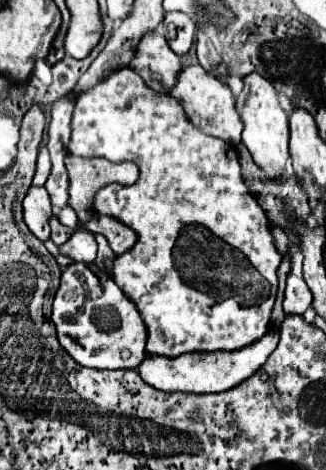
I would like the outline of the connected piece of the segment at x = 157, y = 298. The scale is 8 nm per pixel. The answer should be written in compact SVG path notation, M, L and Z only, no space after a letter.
M124 67L120 71L114 71L108 79L104 79L94 89L78 95L76 109L74 109L74 115L72 115L72 139L70 139L68 151L72 155L80 155L80 157L104 157L110 163L132 161L140 169L140 177L134 185L106 185L104 189L100 189L94 197L92 207L98 215L114 217L114 219L122 221L124 225L132 227L134 233L138 235L136 245L130 251L114 257L112 279L136 303L136 307L138 307L138 311L140 311L140 315L142 315L142 319L148 327L148 341L146 341L146 351L148 353L164 355L164 357L178 357L178 355L188 353L188 351L238 351L242 347L248 347L248 345L256 343L258 339L262 339L268 333L270 313L272 313L272 307L274 307L274 301L276 301L276 291L278 291L276 269L282 261L282 255L276 249L276 243L272 241L270 221L268 221L264 209L260 209L258 201L252 197L246 183L242 181L238 155L236 155L236 149L232 149L232 145L228 145L226 141L220 141L220 139L216 139L212 135L206 135L200 129L196 129L196 125L192 125L192 121L188 121L188 115L184 113L184 107L172 95L154 93L142 81L142 77L138 73L134 73L130 67Z

